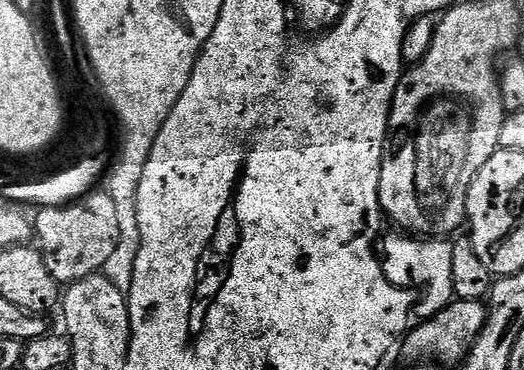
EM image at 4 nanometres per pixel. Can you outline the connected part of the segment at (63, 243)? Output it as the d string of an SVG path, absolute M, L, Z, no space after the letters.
M102 188L85 194L68 206L39 209L32 221L36 227L36 242L42 251L42 259L48 264L48 272L52 272L60 284L79 282L93 274L103 273L116 244L120 244L120 219L116 212L116 200Z

